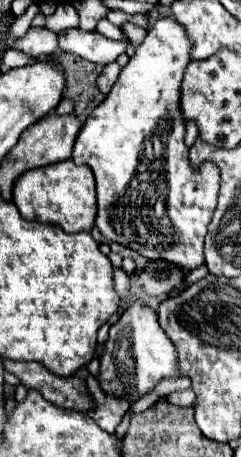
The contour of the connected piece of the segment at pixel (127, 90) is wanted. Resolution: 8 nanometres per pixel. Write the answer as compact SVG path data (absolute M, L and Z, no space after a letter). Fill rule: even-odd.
M160 18L146 34L144 42L136 48L136 54L130 58L130 62L122 68L116 84L112 86L110 94L104 98L104 102L100 102L92 114L88 116L88 120L84 122L76 144L74 144L74 152L72 152L72 160L76 164L88 164L96 176L96 198L98 198L98 216L96 216L96 226L100 230L100 234L110 240L110 242L118 242L126 248L136 250L138 254L142 254L144 258L160 258L160 260L168 260L172 264L184 266L186 270L198 268L204 264L204 236L206 236L206 228L212 220L214 208L216 208L216 194L218 194L218 182L220 176L216 174L216 166L202 166L200 170L192 170L190 162L188 162L188 148L184 146L184 120L180 118L180 110L178 110L178 100L180 100L180 78L184 72L184 66L190 62L190 50L192 50L192 38L188 36L186 28L174 20L174 18Z

